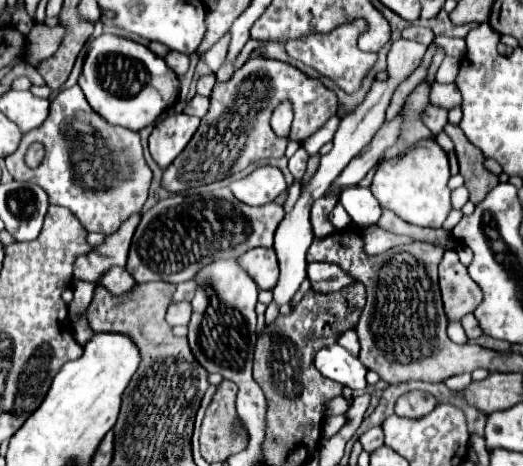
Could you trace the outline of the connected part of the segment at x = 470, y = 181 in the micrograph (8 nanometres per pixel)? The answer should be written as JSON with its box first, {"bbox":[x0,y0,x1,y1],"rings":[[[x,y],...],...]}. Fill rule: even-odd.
{"bbox":[443,124,499,202],"rings":[[[447,124],[443,130],[455,144],[455,152],[459,158],[459,172],[465,178],[465,186],[469,188],[471,202],[481,202],[489,190],[493,190],[499,184],[499,176],[489,172],[483,162],[485,156],[477,146],[473,146],[465,134],[459,130],[457,124]]]}

